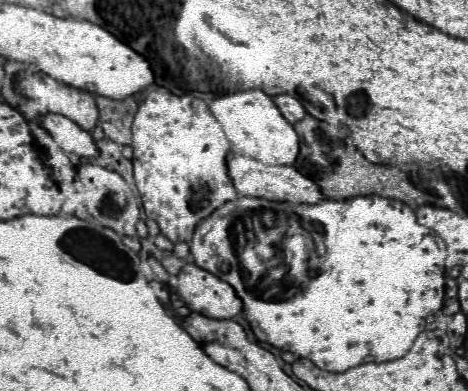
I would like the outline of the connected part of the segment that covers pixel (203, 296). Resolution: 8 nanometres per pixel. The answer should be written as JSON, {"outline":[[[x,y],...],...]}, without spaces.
{"outline":[[[186,264],[180,270],[178,294],[190,310],[208,318],[236,318],[242,312],[242,300],[234,288],[196,264]]]}

